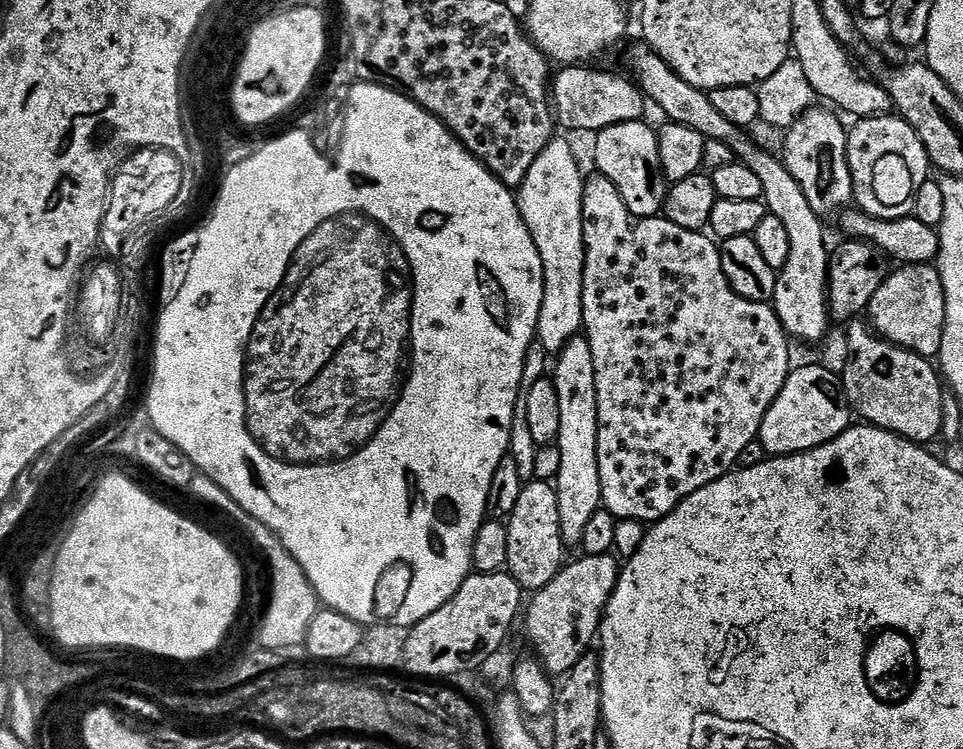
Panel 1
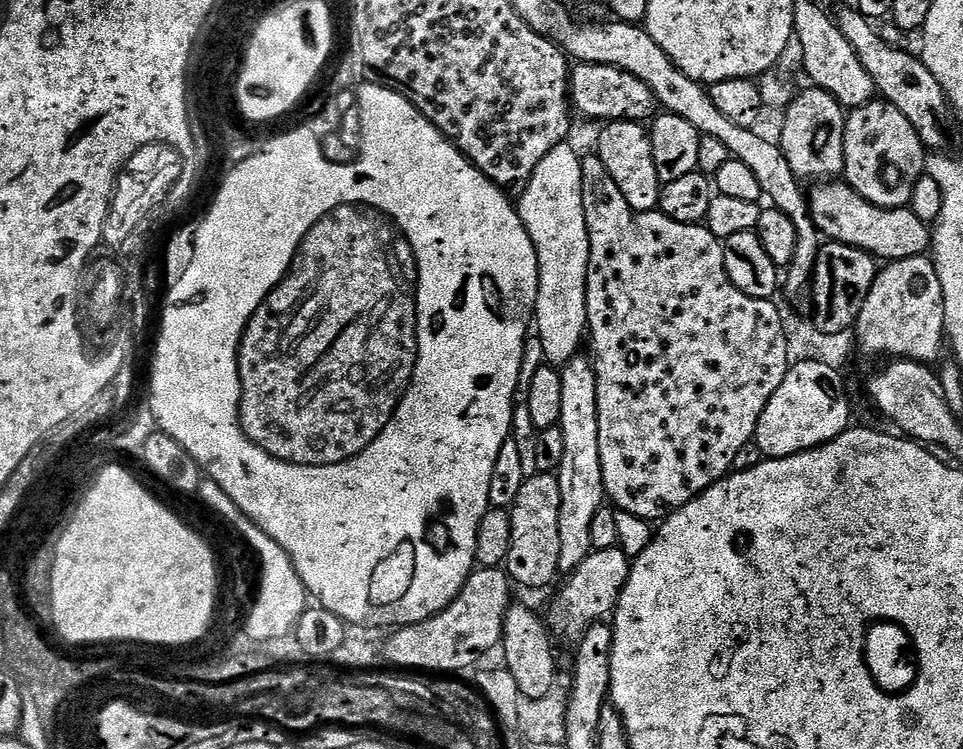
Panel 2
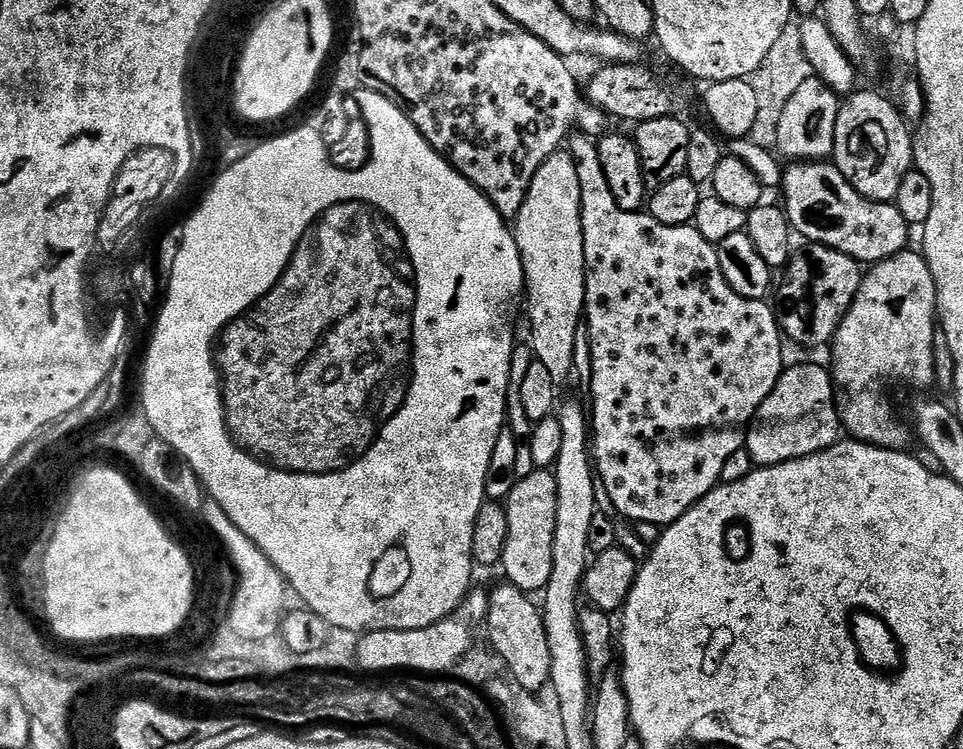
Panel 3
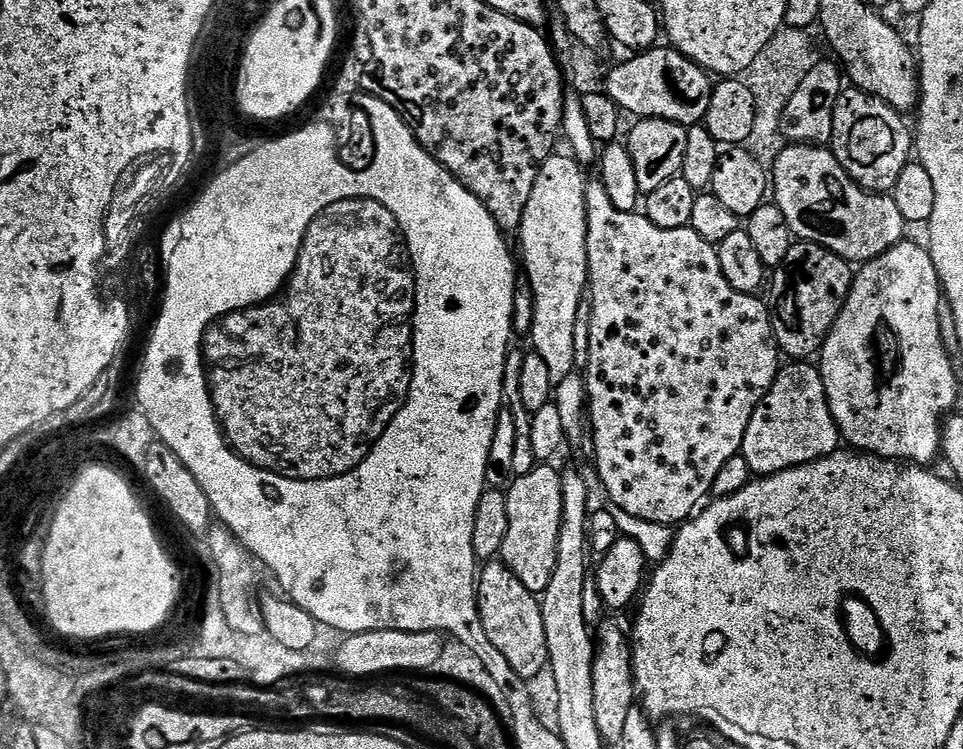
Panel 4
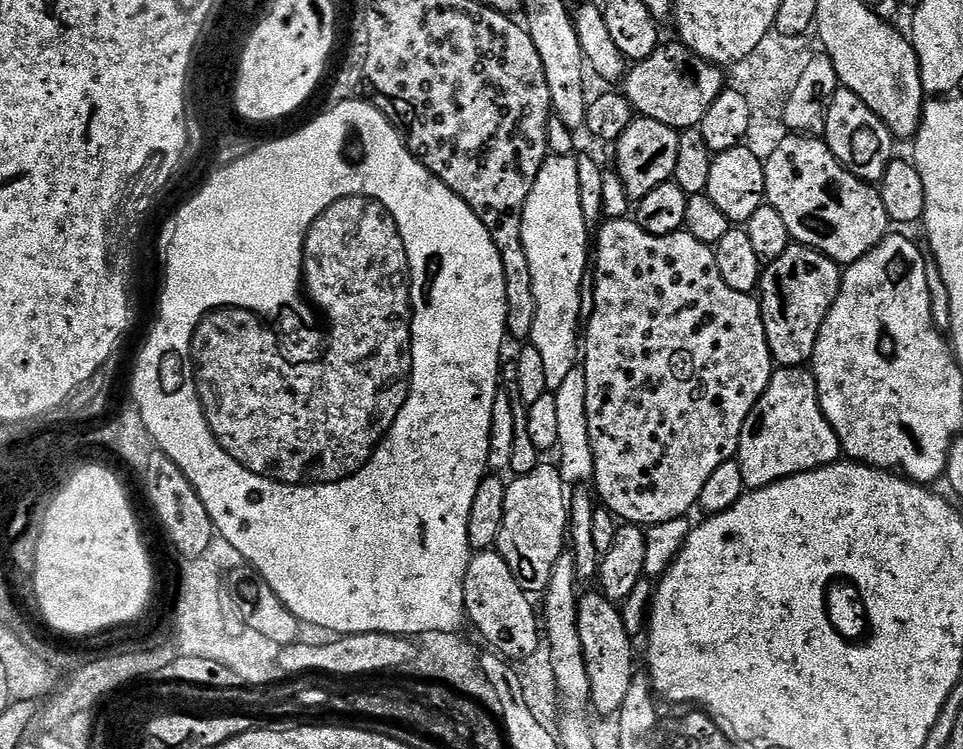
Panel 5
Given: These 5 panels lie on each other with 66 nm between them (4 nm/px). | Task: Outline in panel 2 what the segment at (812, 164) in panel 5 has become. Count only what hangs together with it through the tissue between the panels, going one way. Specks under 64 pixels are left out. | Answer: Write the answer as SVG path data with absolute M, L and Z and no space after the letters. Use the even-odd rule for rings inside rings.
M820 182L807 197L808 214L812 225L816 227L821 237L837 244L849 244L855 248L861 248L863 252L869 252L877 261L891 262L893 260L905 260L915 256L923 256L929 251L932 243L932 233L929 225L923 224L911 207L906 208L879 208L870 202L866 202L852 189L847 182Z

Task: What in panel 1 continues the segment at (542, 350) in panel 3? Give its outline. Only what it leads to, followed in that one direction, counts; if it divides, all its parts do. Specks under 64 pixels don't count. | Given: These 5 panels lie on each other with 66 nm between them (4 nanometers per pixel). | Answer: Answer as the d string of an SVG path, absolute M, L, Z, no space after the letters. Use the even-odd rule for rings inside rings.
M553 138L532 160L530 174L520 184L518 203L520 217L526 222L538 246L544 271L542 310L536 327L536 340L552 354L559 354L569 340L574 339L584 326L582 310L582 282L586 246L584 245L584 219L582 218L582 194L585 173L580 173L576 152L568 140Z

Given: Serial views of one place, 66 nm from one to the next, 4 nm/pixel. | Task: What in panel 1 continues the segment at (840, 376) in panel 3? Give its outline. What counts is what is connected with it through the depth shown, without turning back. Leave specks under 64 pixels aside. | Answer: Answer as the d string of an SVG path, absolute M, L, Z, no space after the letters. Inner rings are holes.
M906 264L895 269L897 272L885 275L882 286L874 294L869 302L866 312L872 315L870 324L881 337L898 347L908 348L920 356L932 358L940 351L942 334L944 333L944 319L946 318L946 302L940 274L932 264Z

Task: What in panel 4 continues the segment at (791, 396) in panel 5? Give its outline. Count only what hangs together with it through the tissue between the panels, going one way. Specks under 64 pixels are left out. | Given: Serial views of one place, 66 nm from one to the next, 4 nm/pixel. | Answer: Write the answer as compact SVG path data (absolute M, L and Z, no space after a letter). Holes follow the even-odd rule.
M788 362L777 372L775 382L754 410L740 450L750 472L761 477L821 460L841 444L819 367L812 362Z

